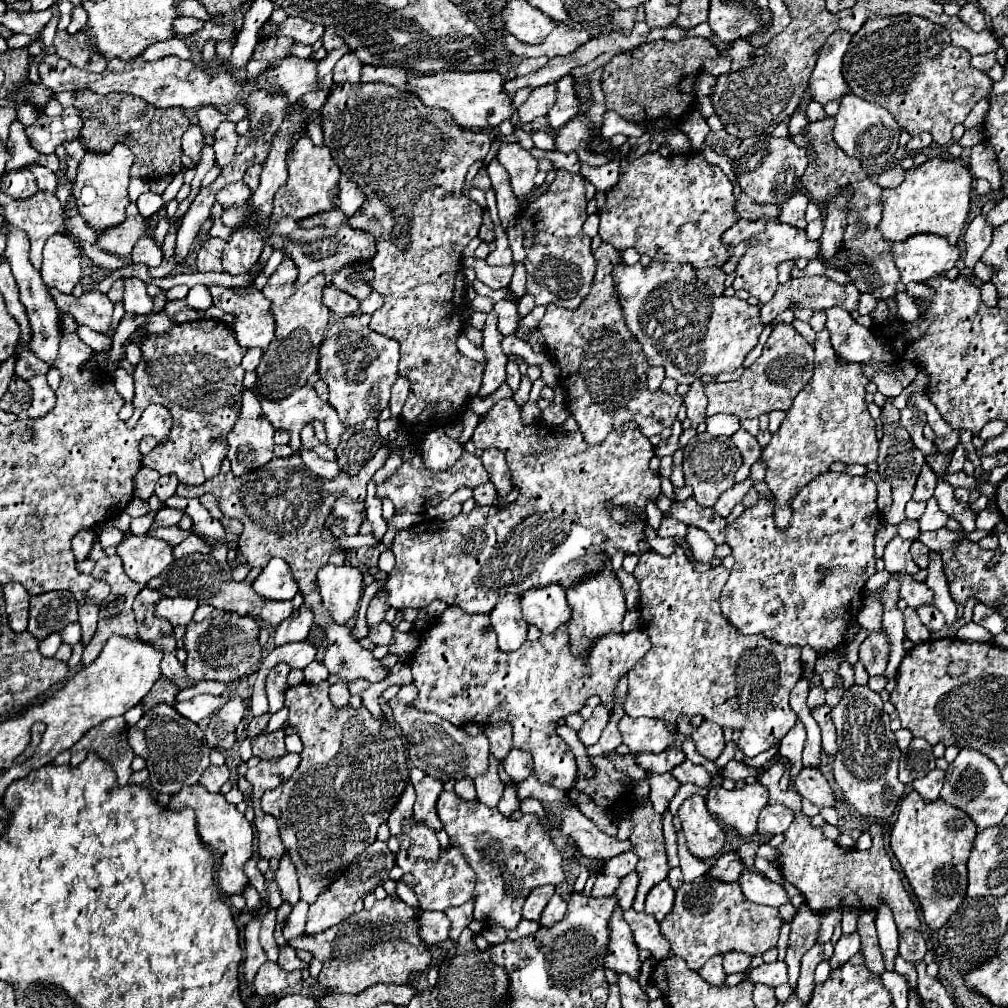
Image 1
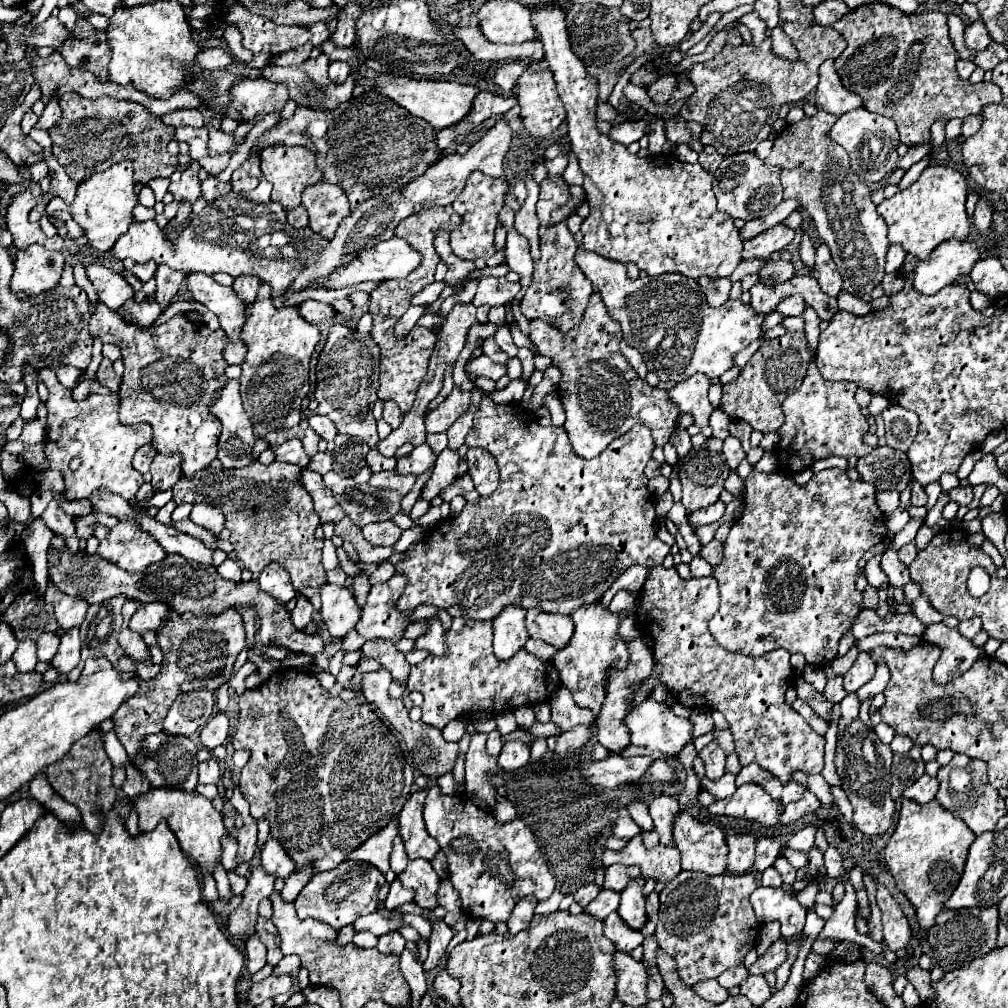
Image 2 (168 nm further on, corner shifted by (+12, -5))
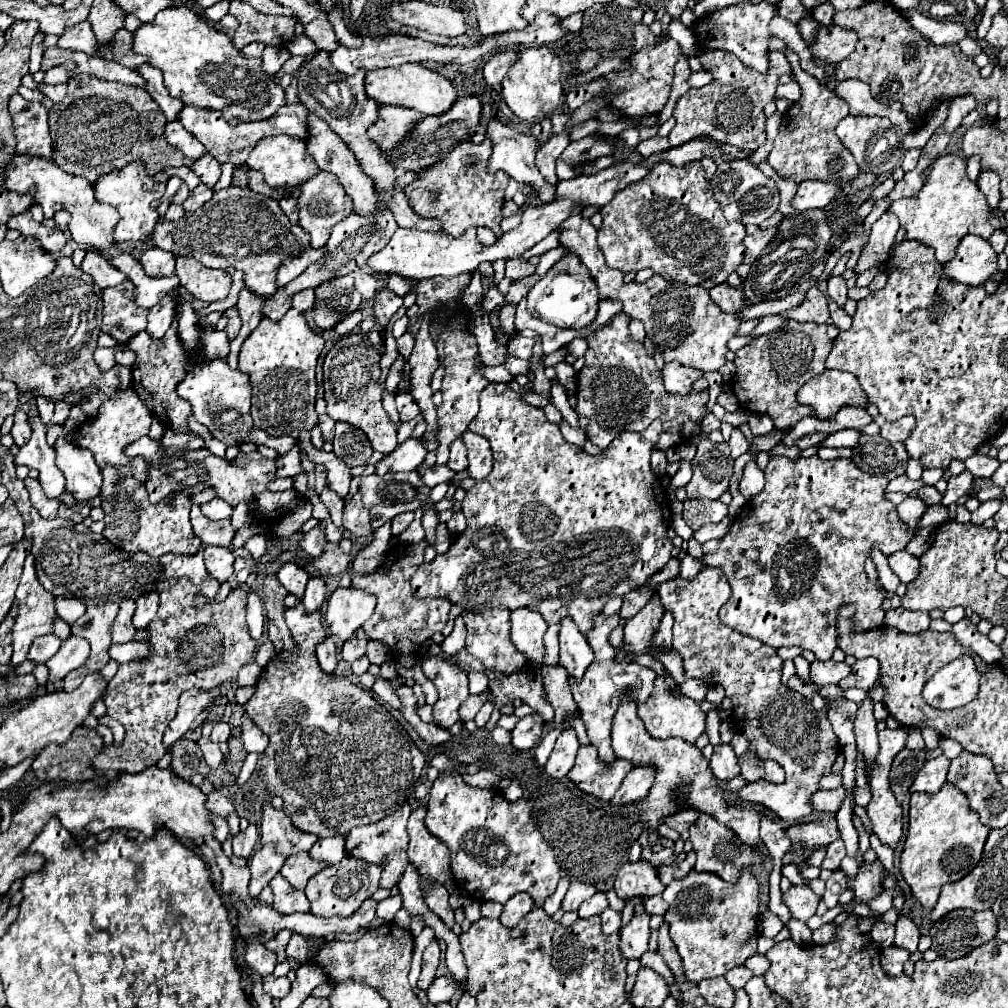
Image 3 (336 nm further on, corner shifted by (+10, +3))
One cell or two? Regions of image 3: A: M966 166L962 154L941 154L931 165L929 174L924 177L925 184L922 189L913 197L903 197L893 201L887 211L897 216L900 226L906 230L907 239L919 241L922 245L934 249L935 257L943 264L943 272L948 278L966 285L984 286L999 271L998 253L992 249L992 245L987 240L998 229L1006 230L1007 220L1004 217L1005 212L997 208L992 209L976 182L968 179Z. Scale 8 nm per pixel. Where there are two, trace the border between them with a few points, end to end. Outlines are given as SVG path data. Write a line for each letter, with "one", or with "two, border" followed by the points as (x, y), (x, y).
A: two, border (986, 240), (976, 234), (967, 235), (957, 245), (953, 258), (943, 264)

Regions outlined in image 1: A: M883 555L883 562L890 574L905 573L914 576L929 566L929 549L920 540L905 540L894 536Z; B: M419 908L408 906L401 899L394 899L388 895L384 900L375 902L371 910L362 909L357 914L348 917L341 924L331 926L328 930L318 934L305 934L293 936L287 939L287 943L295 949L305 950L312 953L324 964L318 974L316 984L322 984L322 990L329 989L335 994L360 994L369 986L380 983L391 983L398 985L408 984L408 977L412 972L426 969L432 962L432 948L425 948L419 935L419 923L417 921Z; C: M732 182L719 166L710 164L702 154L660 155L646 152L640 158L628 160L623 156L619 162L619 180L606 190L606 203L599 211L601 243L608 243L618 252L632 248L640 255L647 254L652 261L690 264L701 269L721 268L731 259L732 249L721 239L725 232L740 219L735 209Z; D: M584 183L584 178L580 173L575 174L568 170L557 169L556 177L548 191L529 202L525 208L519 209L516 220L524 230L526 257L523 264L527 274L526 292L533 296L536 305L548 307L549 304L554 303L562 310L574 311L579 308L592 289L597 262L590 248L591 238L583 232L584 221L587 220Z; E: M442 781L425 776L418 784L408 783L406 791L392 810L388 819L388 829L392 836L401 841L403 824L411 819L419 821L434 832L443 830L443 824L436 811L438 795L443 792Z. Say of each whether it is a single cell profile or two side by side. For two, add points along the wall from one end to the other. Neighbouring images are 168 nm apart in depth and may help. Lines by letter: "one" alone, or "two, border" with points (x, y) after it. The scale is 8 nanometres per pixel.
A: two, border (911, 541), (909, 553), (913, 561), (920, 568)
B: one
C: one
D: one
E: two, border (413, 785), (416, 797), (412, 809), (413, 818)

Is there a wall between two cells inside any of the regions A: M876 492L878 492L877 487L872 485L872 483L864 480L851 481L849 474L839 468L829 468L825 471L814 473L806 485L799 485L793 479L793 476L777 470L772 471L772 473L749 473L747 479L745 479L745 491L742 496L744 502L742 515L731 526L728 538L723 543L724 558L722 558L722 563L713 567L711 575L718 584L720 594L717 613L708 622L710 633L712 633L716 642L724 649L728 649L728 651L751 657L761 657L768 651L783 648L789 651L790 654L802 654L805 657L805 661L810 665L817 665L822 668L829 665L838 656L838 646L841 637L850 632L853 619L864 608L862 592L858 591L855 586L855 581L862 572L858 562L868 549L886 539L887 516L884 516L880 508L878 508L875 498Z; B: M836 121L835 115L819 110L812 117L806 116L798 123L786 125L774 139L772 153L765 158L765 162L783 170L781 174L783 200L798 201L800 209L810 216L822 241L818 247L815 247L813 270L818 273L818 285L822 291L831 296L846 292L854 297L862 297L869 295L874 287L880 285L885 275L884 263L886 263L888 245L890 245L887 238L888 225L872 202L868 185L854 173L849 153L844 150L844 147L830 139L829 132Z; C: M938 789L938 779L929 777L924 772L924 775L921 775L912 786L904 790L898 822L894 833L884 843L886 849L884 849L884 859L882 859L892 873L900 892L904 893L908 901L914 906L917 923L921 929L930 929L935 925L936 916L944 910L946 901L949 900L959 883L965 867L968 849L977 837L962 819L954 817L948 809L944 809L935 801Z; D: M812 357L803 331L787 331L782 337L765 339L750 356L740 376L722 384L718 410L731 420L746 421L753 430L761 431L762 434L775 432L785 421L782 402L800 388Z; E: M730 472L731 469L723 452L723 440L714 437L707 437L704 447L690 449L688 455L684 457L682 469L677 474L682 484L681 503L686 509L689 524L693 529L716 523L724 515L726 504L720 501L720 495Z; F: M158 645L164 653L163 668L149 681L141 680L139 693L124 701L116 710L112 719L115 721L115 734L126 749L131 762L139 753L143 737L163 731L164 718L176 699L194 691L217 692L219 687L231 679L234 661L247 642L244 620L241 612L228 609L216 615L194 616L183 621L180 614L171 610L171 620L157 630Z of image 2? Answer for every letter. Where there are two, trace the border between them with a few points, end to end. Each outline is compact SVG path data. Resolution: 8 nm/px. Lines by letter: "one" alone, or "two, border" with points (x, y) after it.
A: one
B: two, border (822, 242), (828, 247), (831, 260), (841, 277), (841, 291)
C: two, border (903, 798), (910, 798), (921, 804), (925, 804), (932, 799), (934, 800)
D: one
E: two, border (719, 498), (706, 507), (698, 508), (688, 514)
F: one

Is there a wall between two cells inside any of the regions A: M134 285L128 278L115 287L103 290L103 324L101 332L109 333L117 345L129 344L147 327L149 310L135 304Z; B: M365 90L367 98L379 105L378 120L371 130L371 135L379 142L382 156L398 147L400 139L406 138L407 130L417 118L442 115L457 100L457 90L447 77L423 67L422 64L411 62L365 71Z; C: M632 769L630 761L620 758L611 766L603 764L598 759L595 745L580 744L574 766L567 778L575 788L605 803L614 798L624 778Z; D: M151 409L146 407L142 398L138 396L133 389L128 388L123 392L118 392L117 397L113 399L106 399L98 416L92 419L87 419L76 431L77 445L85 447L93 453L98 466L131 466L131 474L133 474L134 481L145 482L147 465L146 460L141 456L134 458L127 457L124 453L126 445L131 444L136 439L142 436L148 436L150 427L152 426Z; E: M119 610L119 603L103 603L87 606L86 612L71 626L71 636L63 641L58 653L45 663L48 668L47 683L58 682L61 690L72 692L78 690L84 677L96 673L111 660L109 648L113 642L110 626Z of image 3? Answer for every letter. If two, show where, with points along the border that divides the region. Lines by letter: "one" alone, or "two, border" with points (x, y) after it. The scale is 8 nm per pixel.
A: one
B: two, border (379, 106), (402, 106), (412, 109), (421, 115)
C: one
D: one
E: two, border (71, 635), (81, 637), (89, 645), (89, 652), (85, 660), (73, 669), (60, 683)

